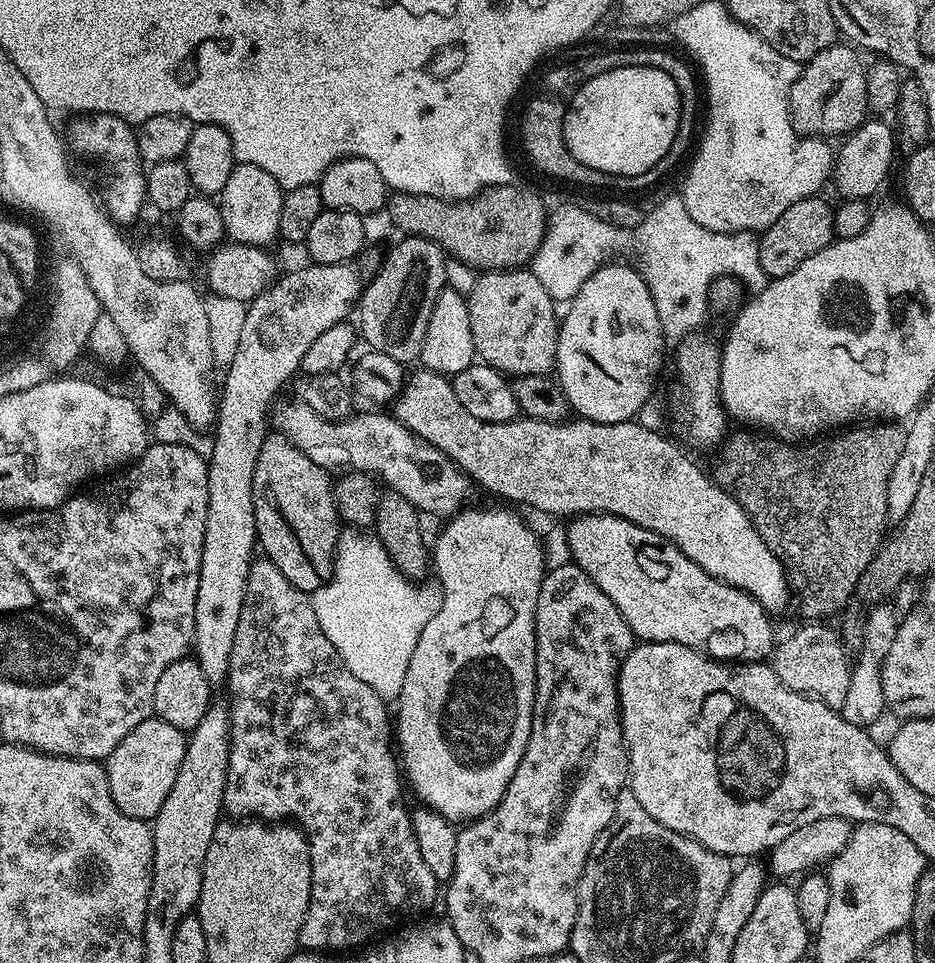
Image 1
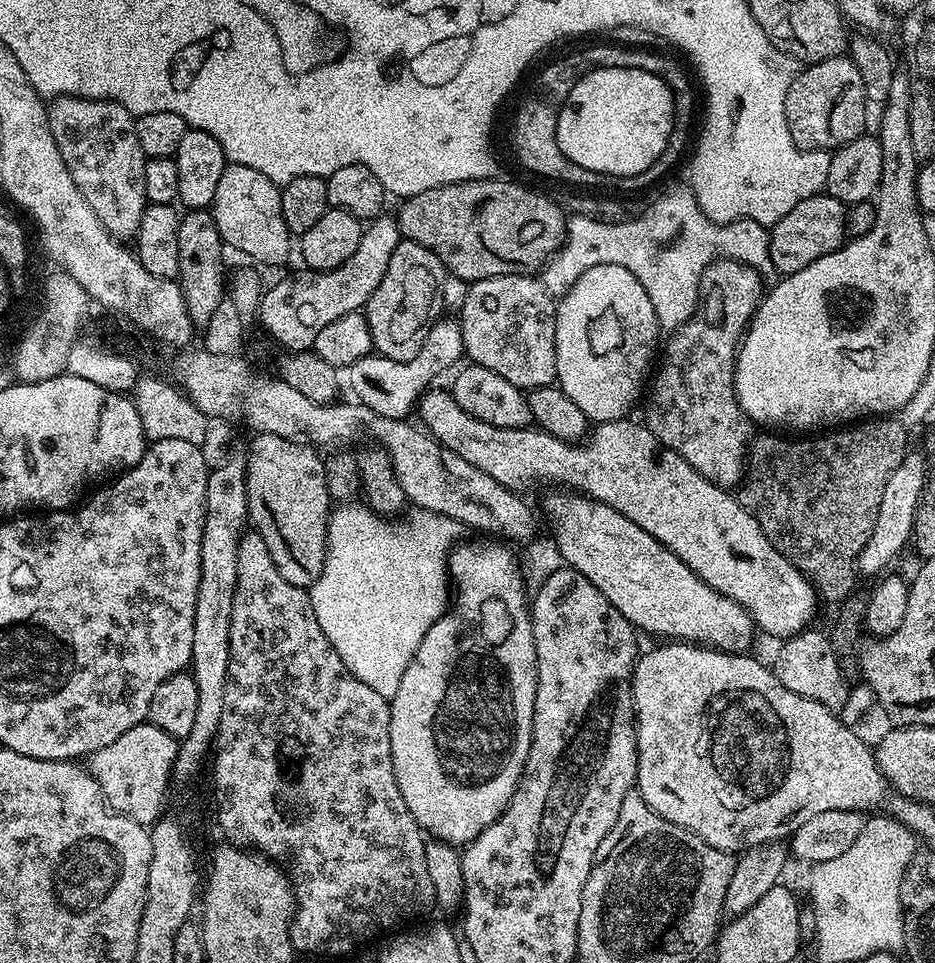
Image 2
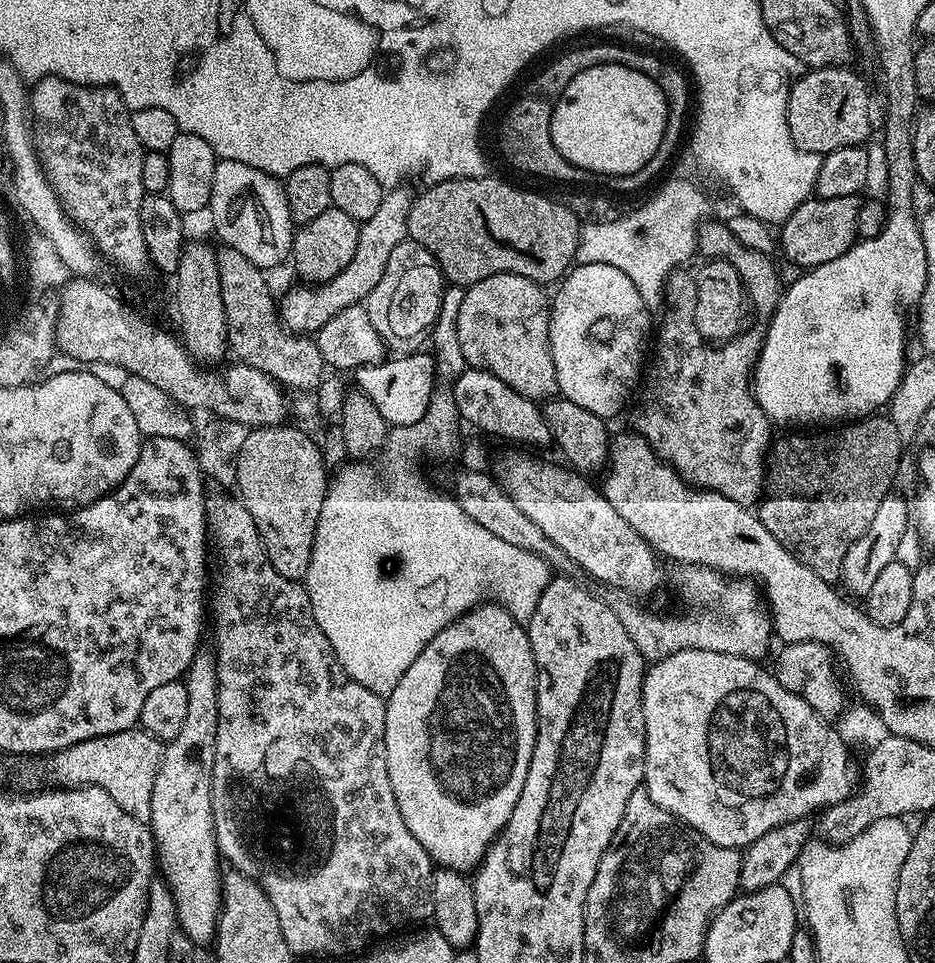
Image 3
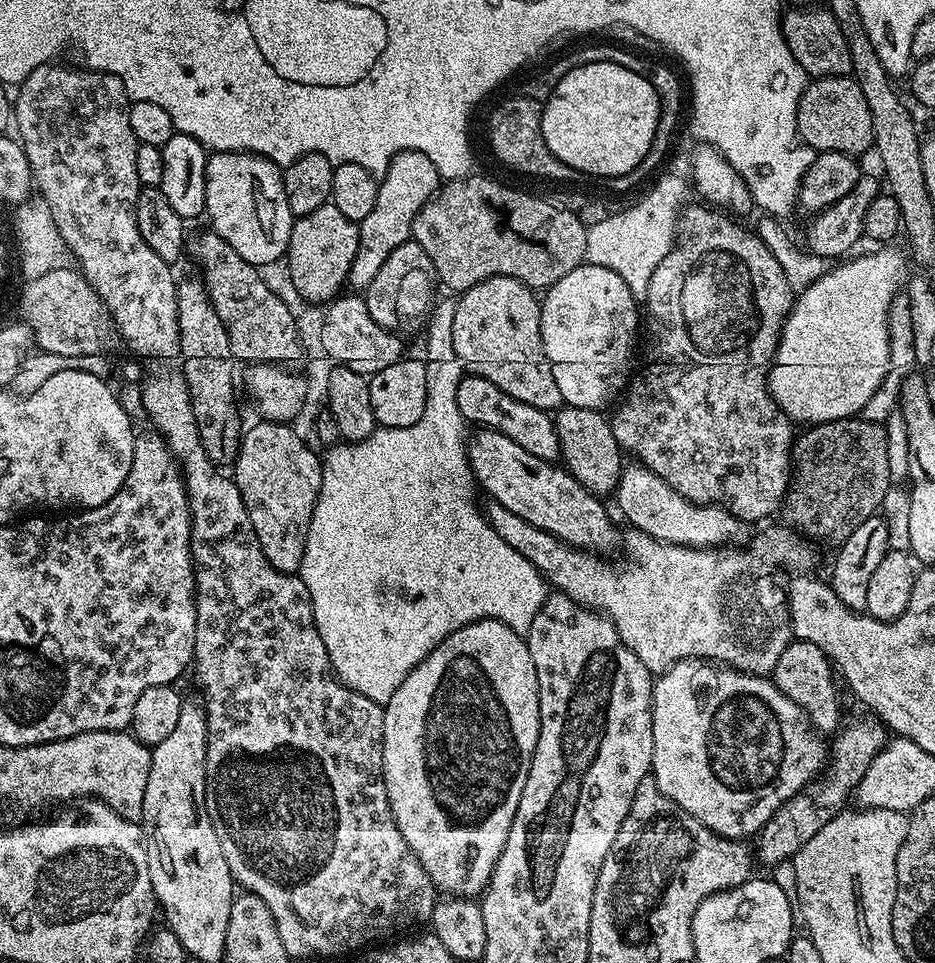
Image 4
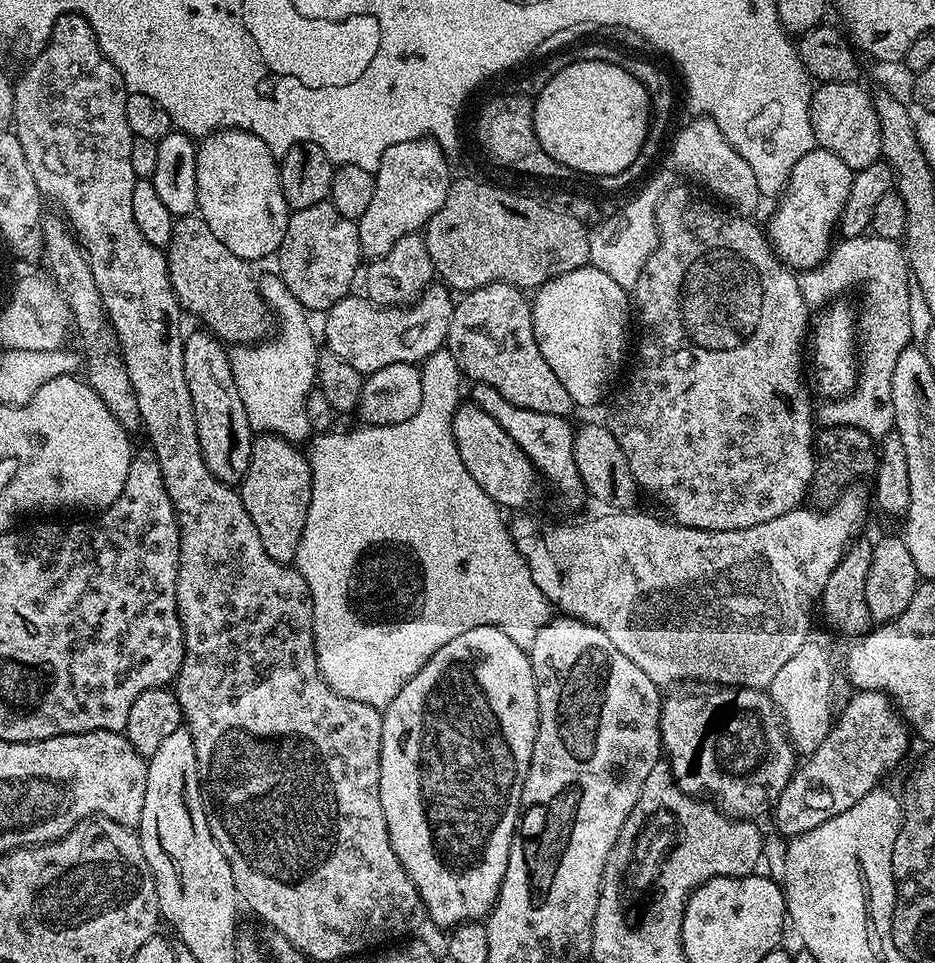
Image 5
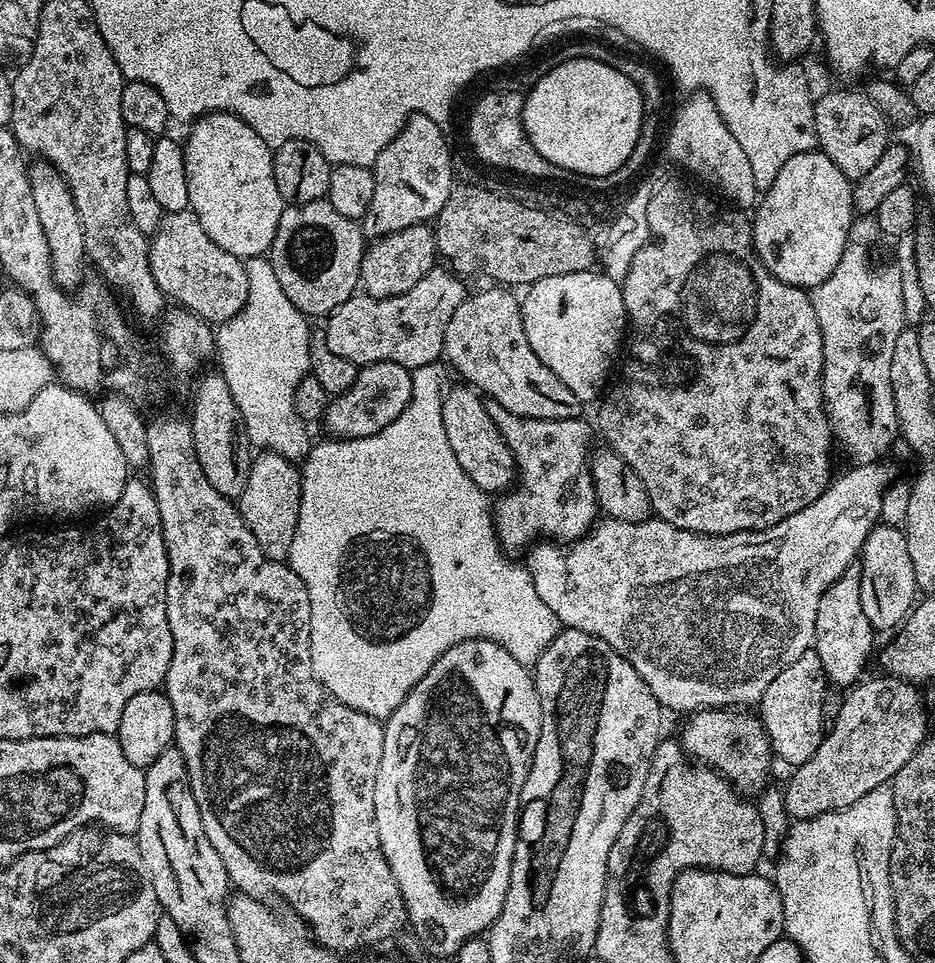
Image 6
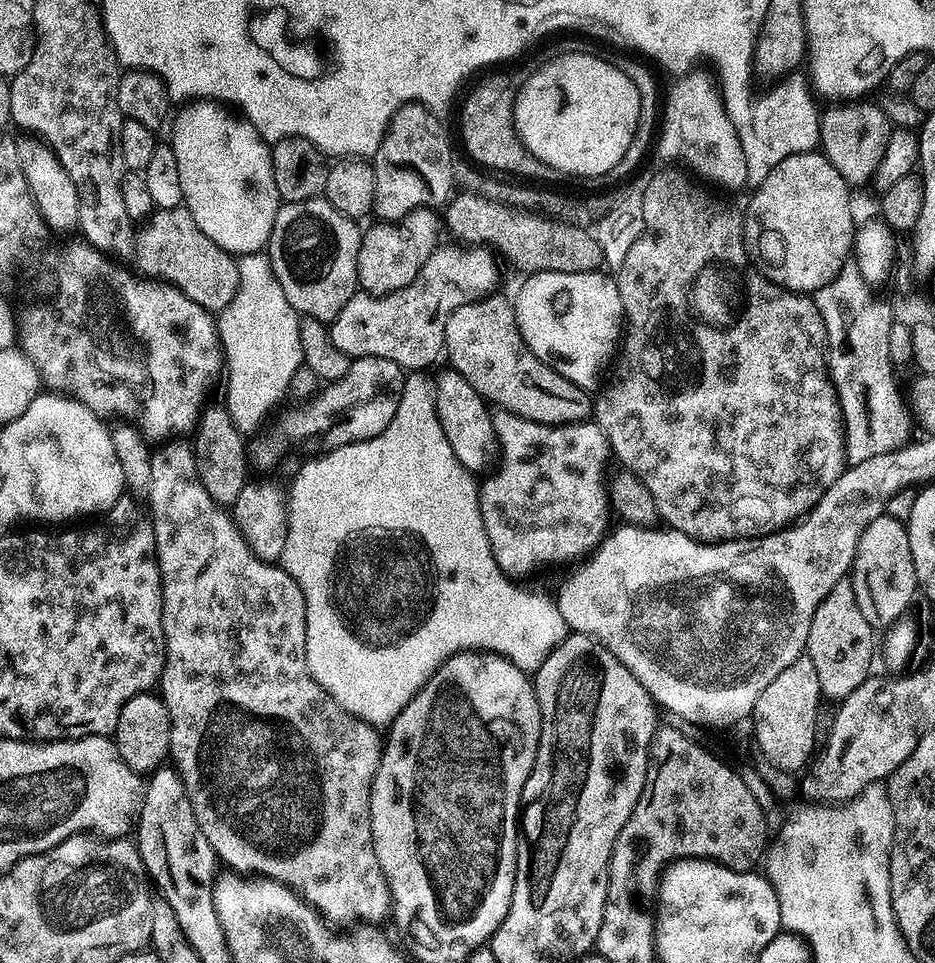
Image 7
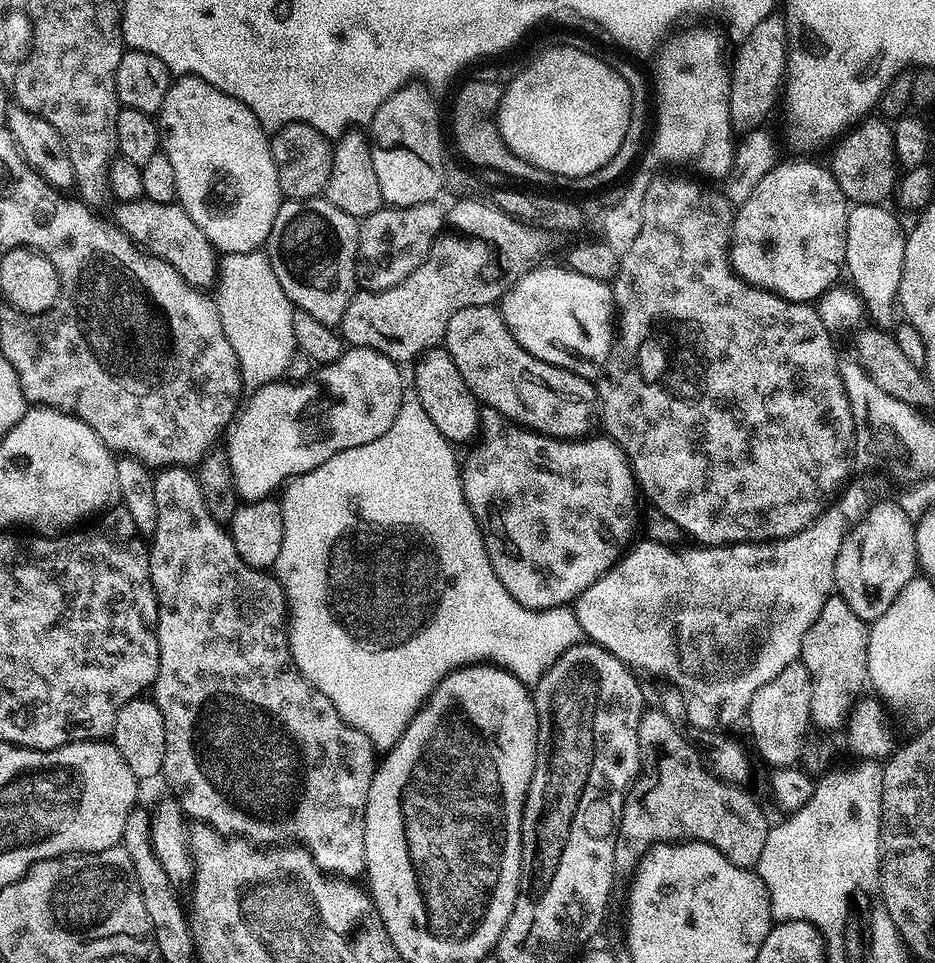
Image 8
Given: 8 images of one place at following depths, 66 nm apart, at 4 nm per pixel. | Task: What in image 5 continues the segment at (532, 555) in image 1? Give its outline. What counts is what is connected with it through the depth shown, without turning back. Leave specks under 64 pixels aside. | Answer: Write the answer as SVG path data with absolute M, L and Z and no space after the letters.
M496 625L474 626L474 630L466 630L466 634L458 634L442 646L398 690L394 702L382 712L382 750L380 751L380 797L382 798L382 814L386 814L386 826L390 834L390 842L394 846L394 854L402 862L406 874L414 882L418 894L424 903L424 910L429 921L433 920L440 928L451 930L458 924L465 922L480 922L487 917L496 905L496 899L502 886L502 878L506 874L508 855L512 849L512 842L518 832L518 821L521 814L520 799L522 798L522 786L526 782L526 774L530 770L530 758L534 754L534 738L538 734L538 690L534 682L534 670L532 669L531 655L510 634L506 634Z

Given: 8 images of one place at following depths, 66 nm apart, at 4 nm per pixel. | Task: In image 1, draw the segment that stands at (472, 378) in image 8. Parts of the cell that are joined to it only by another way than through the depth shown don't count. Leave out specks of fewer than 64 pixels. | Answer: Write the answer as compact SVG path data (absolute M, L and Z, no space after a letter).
M514 267L501 271L485 271L477 275L476 285L467 293L470 310L470 334L474 334L476 355L483 363L497 368L509 378L524 375L547 376L555 369L560 325L554 314L554 300L546 294L546 286L530 270Z

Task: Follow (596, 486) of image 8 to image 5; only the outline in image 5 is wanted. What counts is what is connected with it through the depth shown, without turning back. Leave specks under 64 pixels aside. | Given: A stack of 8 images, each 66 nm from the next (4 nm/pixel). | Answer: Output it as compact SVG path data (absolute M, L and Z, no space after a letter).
M473 383L471 387L471 403L486 410L486 414L490 414L490 418L494 418L498 426L502 426L502 430L506 430L506 434L510 434L510 438L518 442L518 446L530 458L530 462L541 477L547 483L549 480L556 487L558 495L565 496L568 500L576 500L579 496L585 495L582 478L575 466L575 431L574 424L571 424L573 421L569 417L558 414L538 414L538 410L526 410L522 406L514 406L514 402L506 402L506 398L502 398L502 394L494 390L494 386Z

